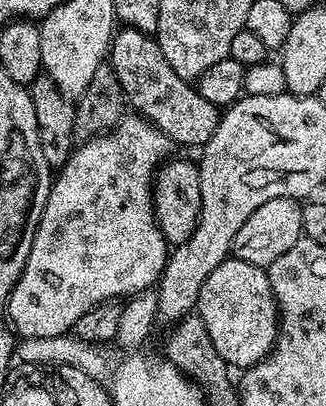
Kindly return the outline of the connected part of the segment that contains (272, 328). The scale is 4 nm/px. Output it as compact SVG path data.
M228 256L222 263L218 263L218 267L214 267L214 271L210 271L210 275L206 275L206 283L202 283L195 312L206 325L215 350L228 366L236 368L237 365L237 370L243 371L258 363L276 346L278 310L265 266L256 266L236 256Z

